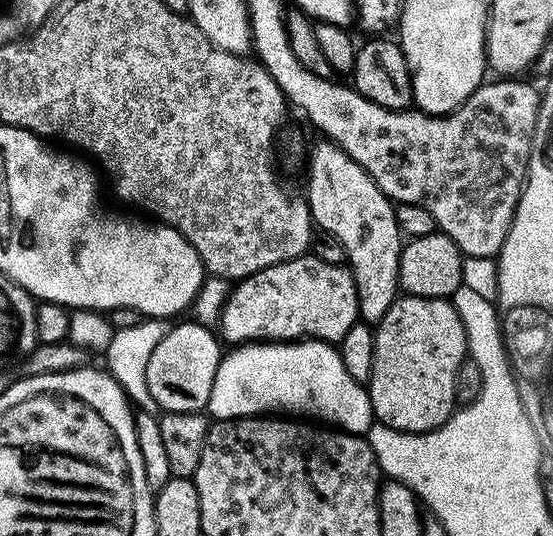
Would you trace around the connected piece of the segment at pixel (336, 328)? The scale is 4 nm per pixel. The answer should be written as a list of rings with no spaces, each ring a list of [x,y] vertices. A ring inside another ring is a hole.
[[[304,256],[238,279],[219,313],[217,334],[224,343],[231,342],[227,344],[296,340],[339,344],[359,321],[357,288],[348,267]]]

